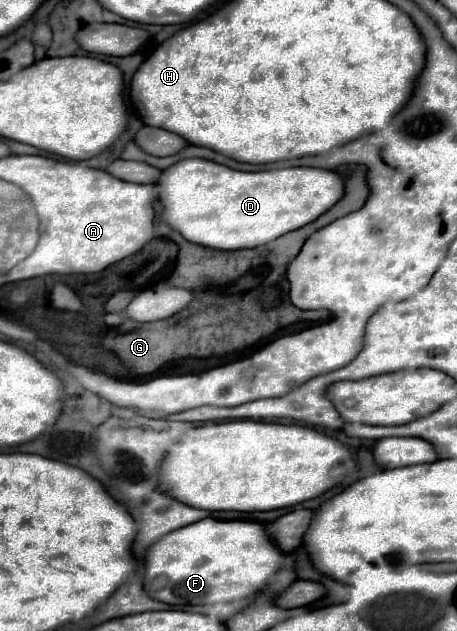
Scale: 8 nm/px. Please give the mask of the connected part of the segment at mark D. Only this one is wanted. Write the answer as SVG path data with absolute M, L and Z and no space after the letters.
M188 158L162 170L158 182L162 222L180 232L188 242L216 248L256 248L276 240L330 210L344 192L342 180L322 168L282 168L264 172L240 172L228 166Z

